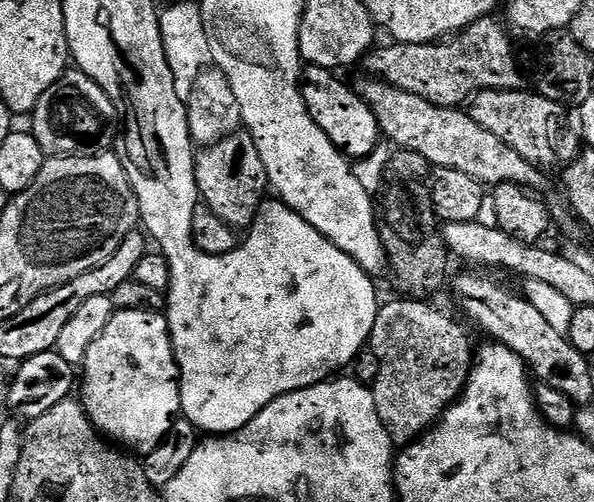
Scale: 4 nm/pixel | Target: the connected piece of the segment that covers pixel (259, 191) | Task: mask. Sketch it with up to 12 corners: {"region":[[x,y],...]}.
{"region":[[246,129],[196,155],[196,189],[233,229],[269,187]]}

